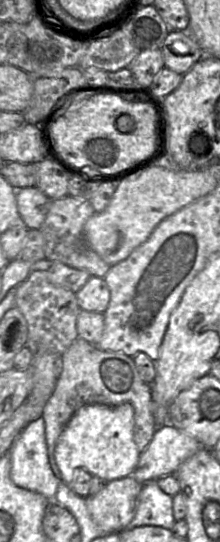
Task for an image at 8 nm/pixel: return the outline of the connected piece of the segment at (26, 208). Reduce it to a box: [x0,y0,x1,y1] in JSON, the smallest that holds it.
[16,186,52,229]

